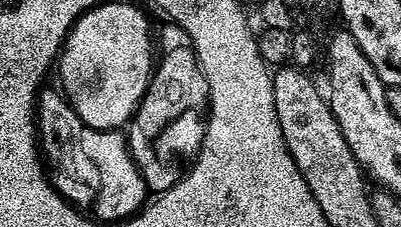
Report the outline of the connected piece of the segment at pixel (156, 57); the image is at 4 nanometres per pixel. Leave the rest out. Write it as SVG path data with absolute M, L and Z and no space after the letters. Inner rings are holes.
M179 22L179 26L171 32L163 32L161 38L150 38L153 46L149 58L150 67L148 71L149 88L143 94L141 101L136 106L134 113L129 118L129 129L127 138L127 154L134 158L148 157L151 138L155 138L157 130L173 116L179 120L187 114L191 114L197 104L211 104L213 102L213 89L203 90L211 81L203 75L203 61L201 61L200 51L191 52L189 50L189 40L194 40L193 35L185 29L185 24ZM195 90L203 90L197 94Z

